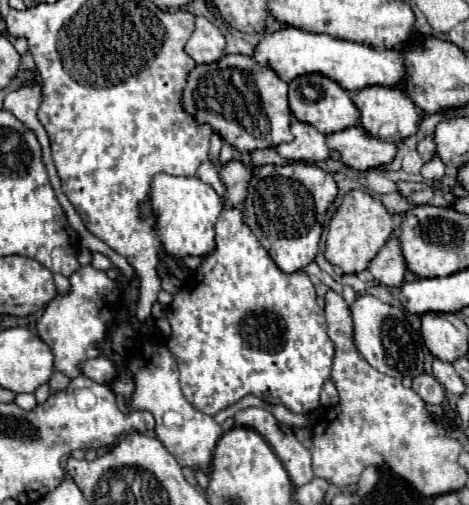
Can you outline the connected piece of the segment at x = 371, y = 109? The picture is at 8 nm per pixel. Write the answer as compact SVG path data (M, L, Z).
M369 86L353 94L353 102L357 102L361 110L361 126L381 138L381 128L393 124L397 132L389 138L391 142L401 142L413 136L419 128L421 110L413 104L405 90L399 88L385 88L385 86Z

